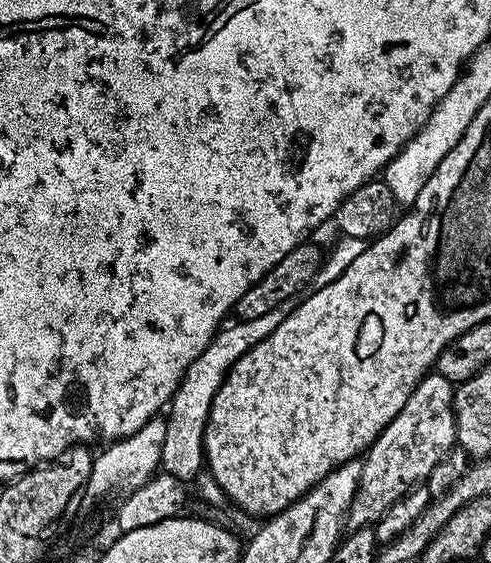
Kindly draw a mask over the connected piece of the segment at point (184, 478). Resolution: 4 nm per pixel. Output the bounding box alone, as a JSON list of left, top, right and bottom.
[160,309,287,484]

